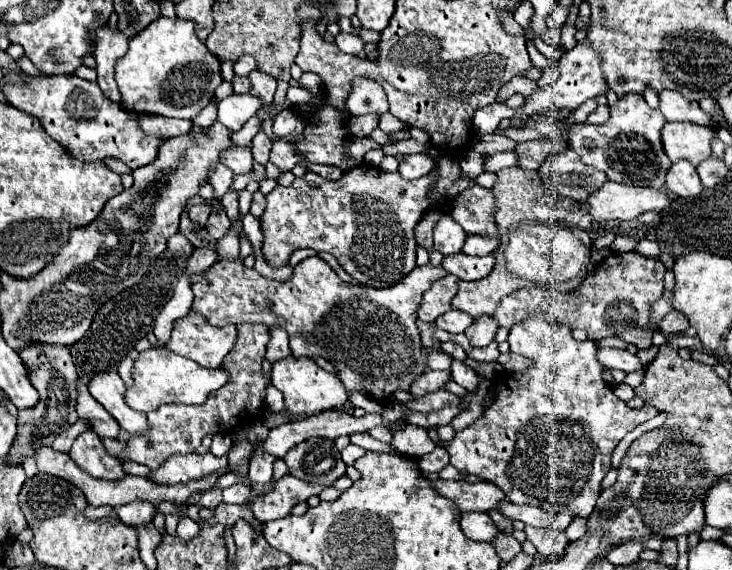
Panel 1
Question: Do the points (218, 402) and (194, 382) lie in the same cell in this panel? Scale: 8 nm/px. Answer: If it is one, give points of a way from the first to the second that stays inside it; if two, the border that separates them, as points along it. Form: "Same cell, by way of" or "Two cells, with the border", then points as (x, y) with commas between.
Two cells, with the border (146, 414), (170, 404), (203, 404), (207, 402), (210, 394), (218, 391), (228, 382), (228, 373), (220, 368)

